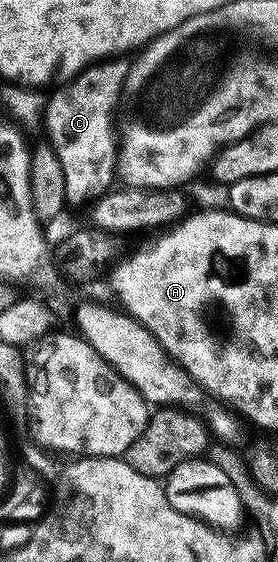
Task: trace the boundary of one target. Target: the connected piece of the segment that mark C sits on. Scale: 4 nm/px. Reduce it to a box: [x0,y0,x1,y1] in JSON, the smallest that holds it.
[42,62,126,205]

